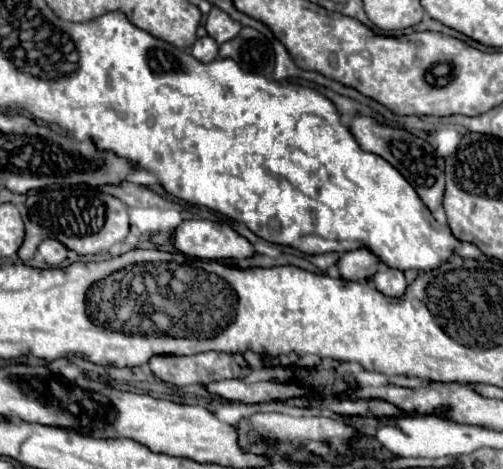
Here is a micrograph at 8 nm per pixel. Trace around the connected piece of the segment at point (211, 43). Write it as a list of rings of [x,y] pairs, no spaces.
[[[205,36],[193,44],[191,54],[201,62],[211,62],[217,58],[217,50],[219,50],[219,44],[211,36]]]

